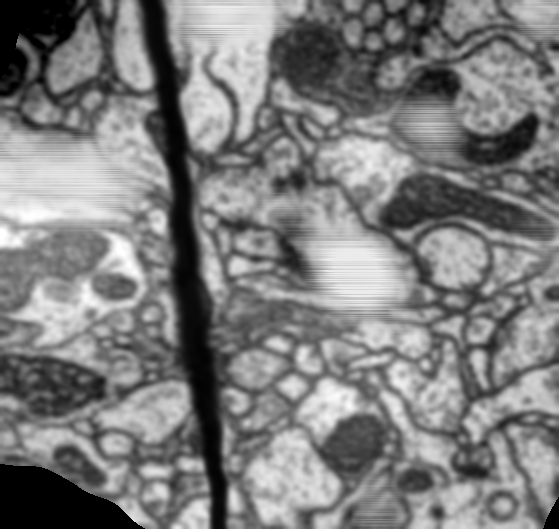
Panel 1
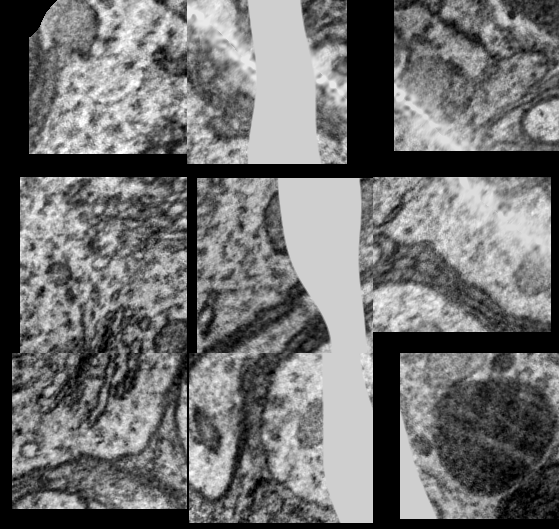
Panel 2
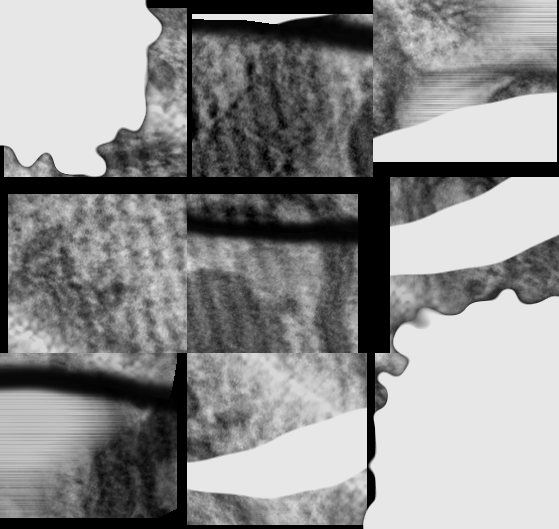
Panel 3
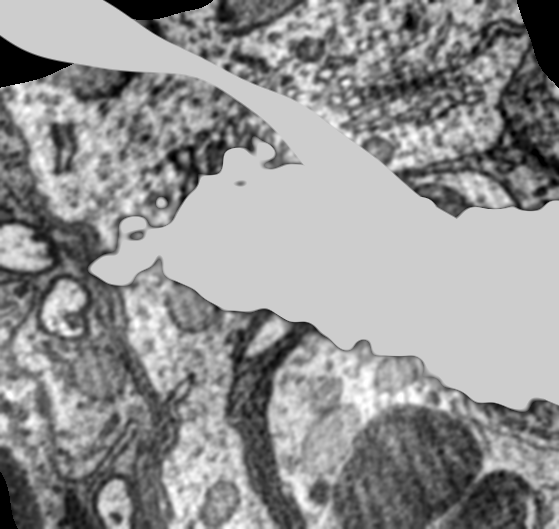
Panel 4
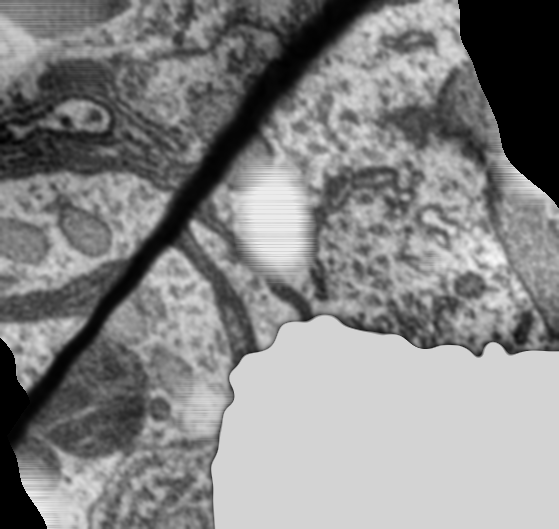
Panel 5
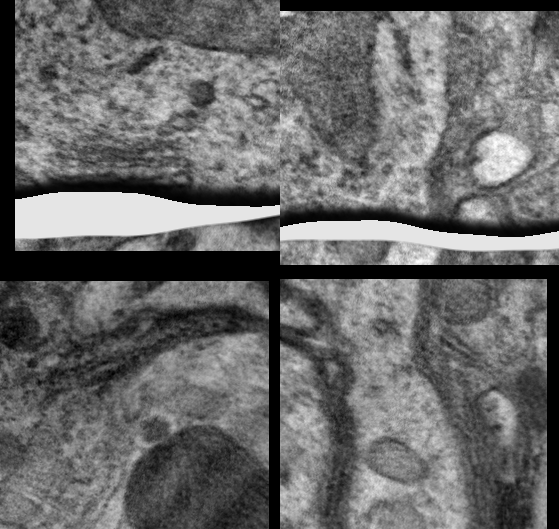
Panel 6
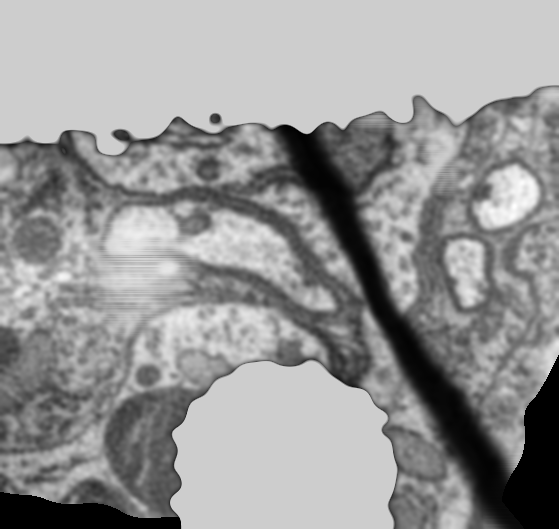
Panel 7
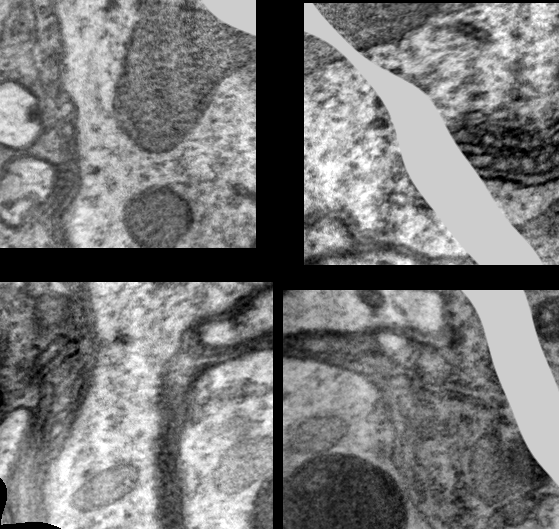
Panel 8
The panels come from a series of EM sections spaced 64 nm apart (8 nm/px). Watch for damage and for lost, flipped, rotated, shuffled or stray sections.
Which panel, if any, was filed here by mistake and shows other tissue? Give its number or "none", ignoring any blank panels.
1

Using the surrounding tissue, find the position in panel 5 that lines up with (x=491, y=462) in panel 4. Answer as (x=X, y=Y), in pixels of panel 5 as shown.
(x=75, y=464)

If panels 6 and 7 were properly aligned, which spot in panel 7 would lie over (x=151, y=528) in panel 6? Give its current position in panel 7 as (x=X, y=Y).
(x=123, y=465)

